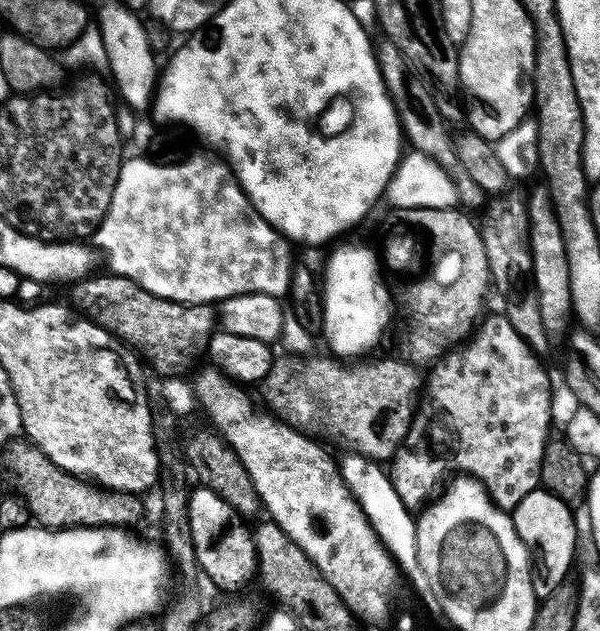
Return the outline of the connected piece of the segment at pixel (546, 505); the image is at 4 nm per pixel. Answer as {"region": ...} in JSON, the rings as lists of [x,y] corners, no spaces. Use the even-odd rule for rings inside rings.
{"region":[[[539,490],[528,494],[528,498],[524,498],[524,502],[520,502],[520,506],[512,513],[516,530],[526,543],[526,549],[530,551],[530,562],[534,573],[534,592],[539,601],[548,599],[561,584],[567,583],[569,576],[566,575],[569,574],[570,567],[574,564],[574,555],[578,552],[578,524],[574,521],[570,510],[572,510],[571,505],[563,501],[560,496],[553,492]]]}

